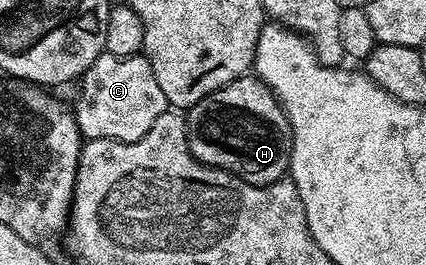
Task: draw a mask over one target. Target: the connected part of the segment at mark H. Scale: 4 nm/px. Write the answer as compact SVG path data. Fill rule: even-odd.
M247 73L233 79L228 85L208 93L195 107L185 112L186 136L188 149L192 157L196 157L204 165L239 175L257 187L283 178L289 172L292 157L292 129L280 101L272 93L272 89L265 81L253 73Z

